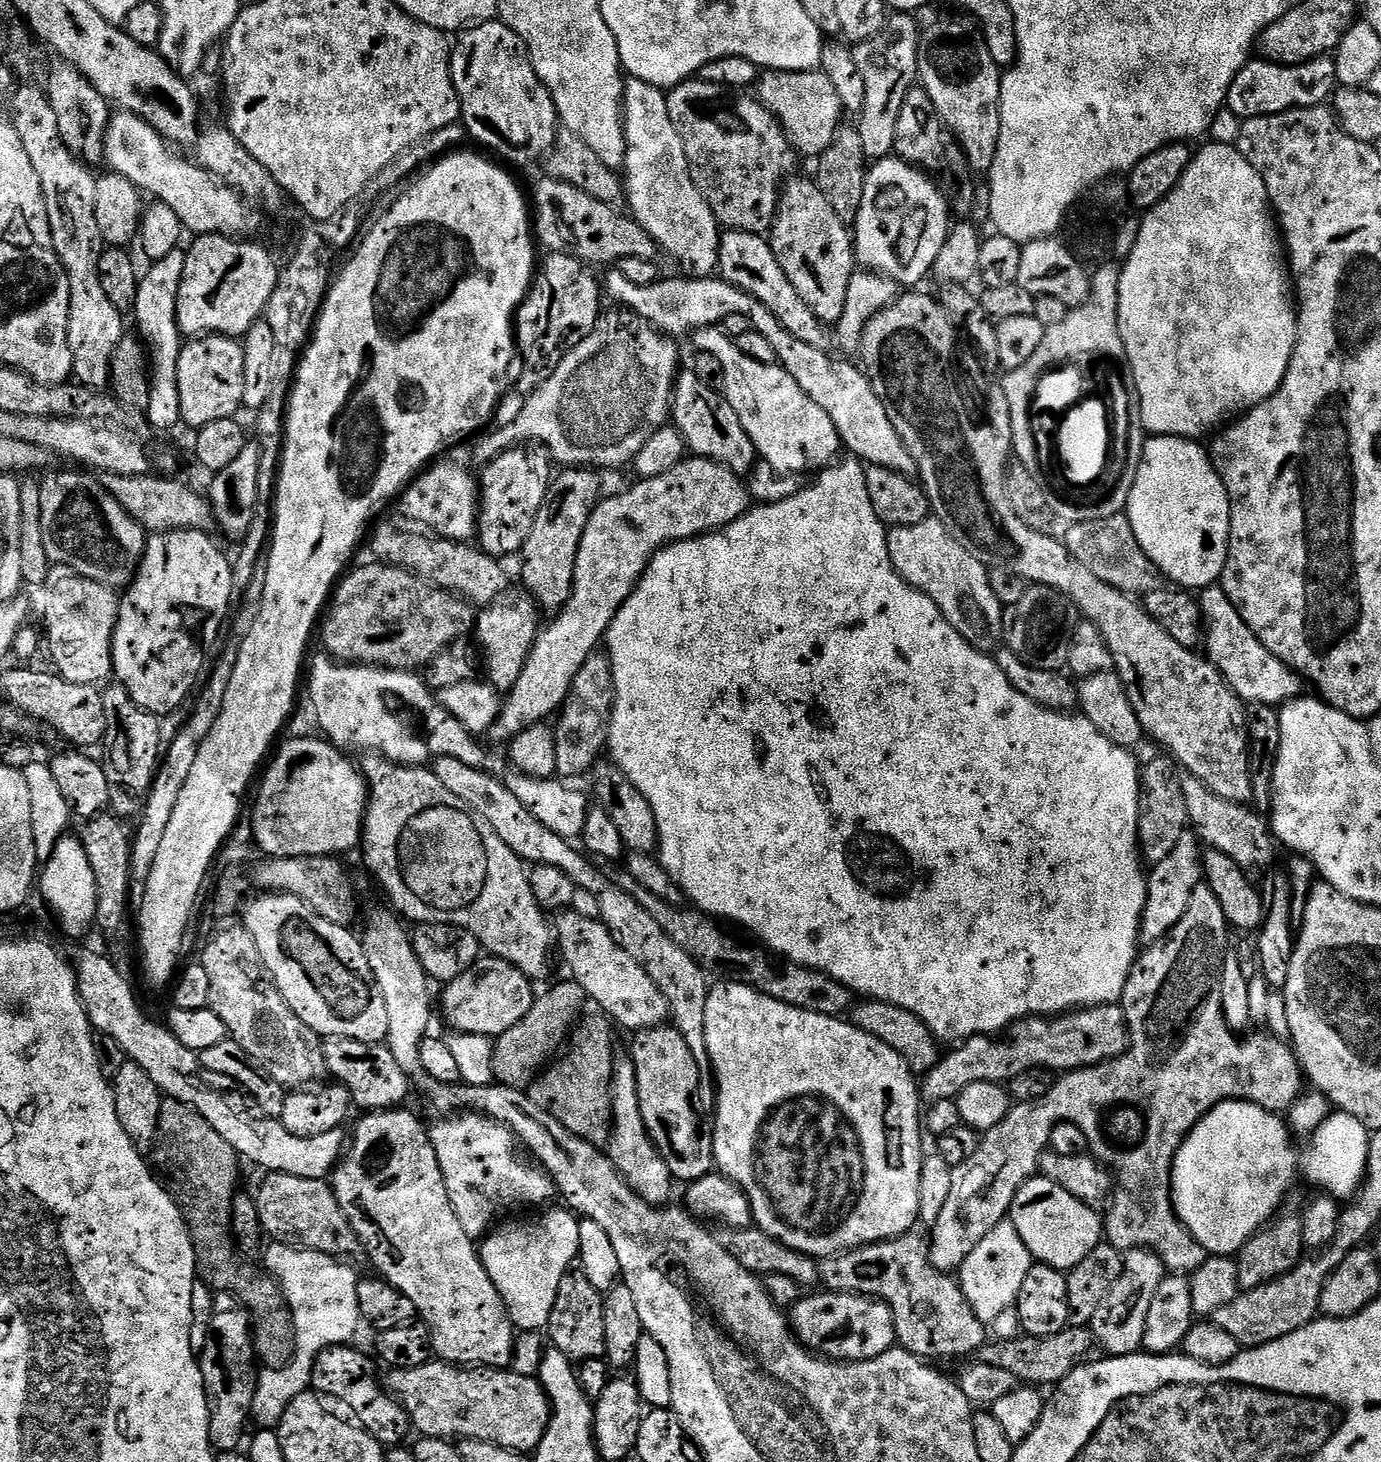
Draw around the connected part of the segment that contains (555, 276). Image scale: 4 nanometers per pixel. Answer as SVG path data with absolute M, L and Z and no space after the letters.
M553 252L545 257L528 295L516 310L514 321L518 356L524 359L524 369L520 372L520 388L524 394L538 390L558 370L562 358L592 333L602 315L601 277L596 277L589 265L573 256Z

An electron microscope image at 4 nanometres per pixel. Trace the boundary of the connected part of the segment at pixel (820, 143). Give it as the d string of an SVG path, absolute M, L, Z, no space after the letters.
M802 70L761 71L759 80L754 85L755 99L776 116L776 120L784 128L788 141L801 157L818 158L834 142L842 127L842 119L846 111L842 98L838 98L838 90L830 83L830 78L819 70L803 72Z

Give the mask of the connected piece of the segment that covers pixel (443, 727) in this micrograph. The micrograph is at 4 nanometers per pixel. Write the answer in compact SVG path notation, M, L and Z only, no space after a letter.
M320 654L320 657L312 664L312 673L307 673L308 696L312 699L312 712L320 723L319 731L331 743L341 750L348 748L368 748L369 753L377 756L385 756L396 764L407 764L409 766L428 766L433 761L440 760L443 756L458 758L458 762L466 762L466 766L474 766L474 770L490 772L494 776L502 777L505 786L510 794L518 797L518 802L542 822L542 826L554 830L554 834L567 836L569 838L580 838L584 835L586 818L590 801L580 792L567 788L559 779L538 780L533 776L526 776L519 770L509 770L510 764L503 755L491 752L488 748L480 745L481 741L454 718L454 714L447 712L440 704L437 693L424 685L423 679L415 671L396 672L393 668L374 668L366 664L345 664L334 662L327 654Z

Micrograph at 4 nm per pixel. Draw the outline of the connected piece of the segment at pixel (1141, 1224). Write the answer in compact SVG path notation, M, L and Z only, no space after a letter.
M1200 883L1194 890L1194 894L1190 898L1190 906L1186 910L1186 914L1178 922L1178 926L1174 926L1174 930L1170 930L1170 934L1165 936L1159 944L1153 944L1147 950L1141 951L1136 963L1132 966L1132 972L1128 975L1128 981L1124 987L1122 997L1122 1007L1128 1023L1128 1049L1117 1060L1107 1060L1106 1063L1099 1064L1093 1068L1079 1068L1076 1072L1061 1075L1053 1083L1051 1090L1040 1100L1035 1100L1033 1104L1013 1103L1012 1109L1008 1112L1006 1118L998 1126L994 1126L994 1130L983 1133L978 1146L978 1154L974 1154L974 1158L969 1158L967 1162L962 1162L962 1166L952 1169L950 1198L947 1200L945 1208L942 1209L942 1214L938 1214L938 1222L931 1225L930 1228L932 1236L930 1235L928 1256L938 1271L952 1274L959 1270L966 1262L966 1258L970 1258L970 1254L974 1251L974 1246L978 1246L978 1242L982 1242L982 1238L986 1238L986 1234L990 1234L990 1230L994 1230L994 1226L1002 1223L1011 1213L1012 1203L1016 1197L1018 1187L1016 1172L1024 1172L1028 1168L1028 1124L1051 1126L1062 1122L1070 1122L1074 1126L1078 1126L1078 1130L1082 1130L1082 1134L1086 1134L1089 1153L1095 1156L1105 1168L1109 1169L1114 1177L1112 1199L1107 1205L1106 1215L1102 1220L1102 1232L1107 1243L1113 1244L1118 1251L1123 1253L1133 1252L1139 1248L1150 1250L1154 1254L1158 1254L1158 1258L1162 1258L1164 1267L1169 1273L1178 1276L1191 1277L1192 1273L1198 1270L1198 1266L1202 1266L1202 1262L1208 1260L1209 1252L1192 1237L1190 1230L1178 1218L1176 1205L1172 1202L1172 1167L1176 1161L1178 1150L1184 1145L1184 1139L1190 1135L1194 1130L1194 1126L1208 1111L1222 1102L1227 1100L1249 1100L1251 1104L1262 1106L1268 1112L1284 1114L1300 1099L1306 1088L1306 1077L1302 1061L1285 1041L1276 1039L1271 1034L1263 1034L1264 1036L1249 1035L1247 1037L1249 1040L1243 1044L1240 1041L1243 1039L1229 1028L1222 1006L1222 970L1224 969L1224 960L1230 954L1228 935L1230 935L1228 919L1226 914L1222 914L1222 905L1219 904L1218 897L1214 895L1214 890L1210 890L1208 884Z

